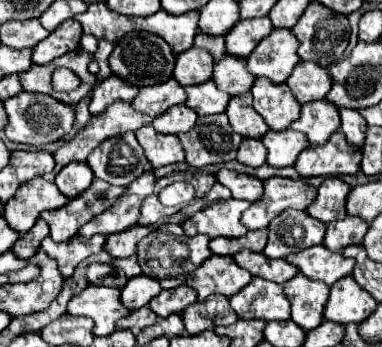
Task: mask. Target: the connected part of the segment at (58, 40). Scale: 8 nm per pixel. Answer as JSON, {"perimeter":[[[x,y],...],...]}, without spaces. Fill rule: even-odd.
{"perimeter":[[[65,20],[57,30],[53,30],[43,42],[33,48],[33,62],[35,64],[49,64],[51,60],[75,50],[79,46],[83,30],[77,20]]]}

